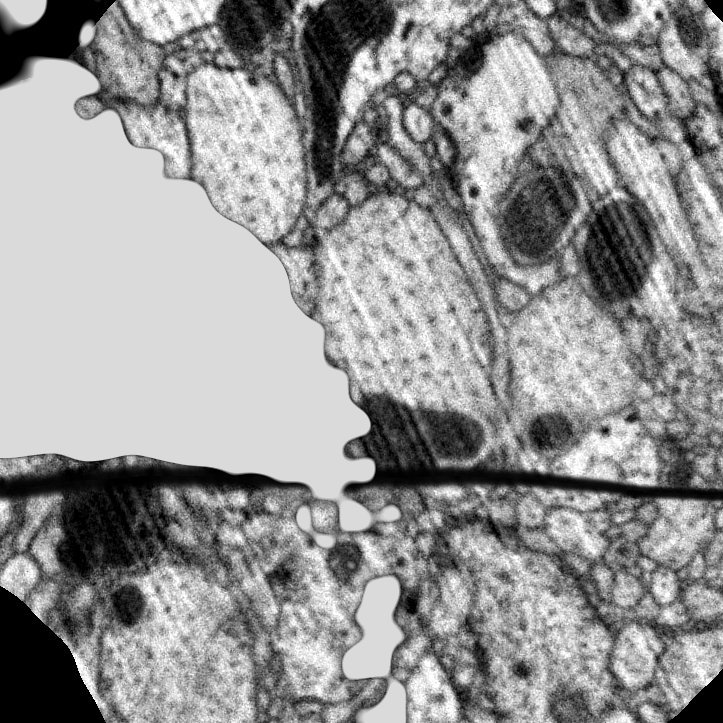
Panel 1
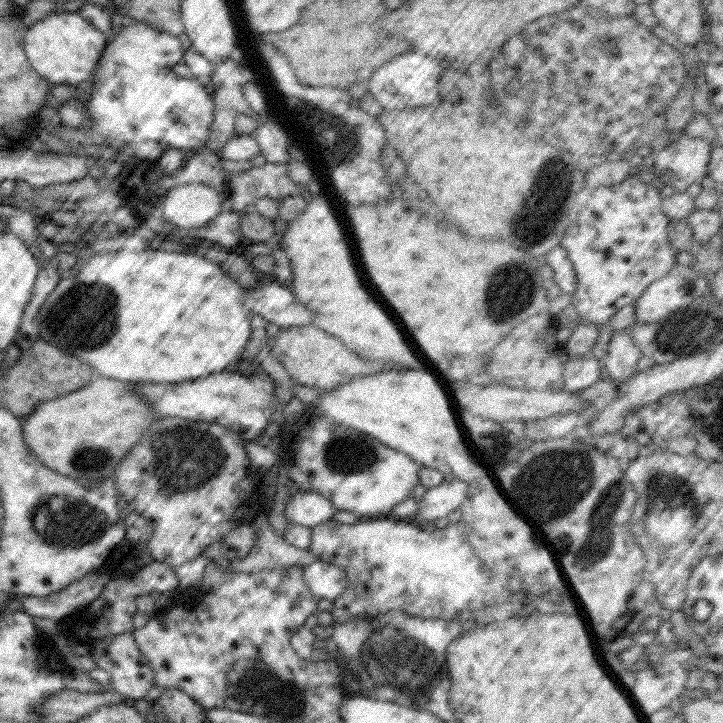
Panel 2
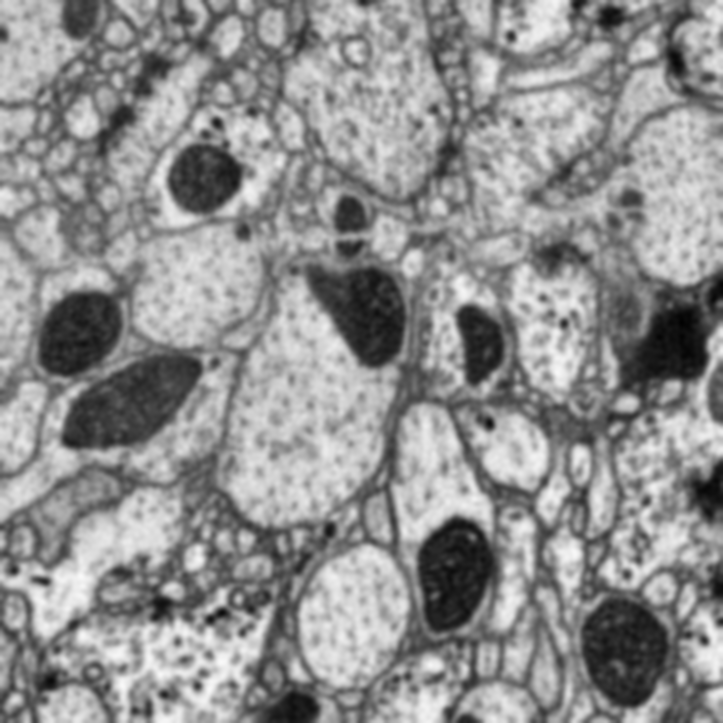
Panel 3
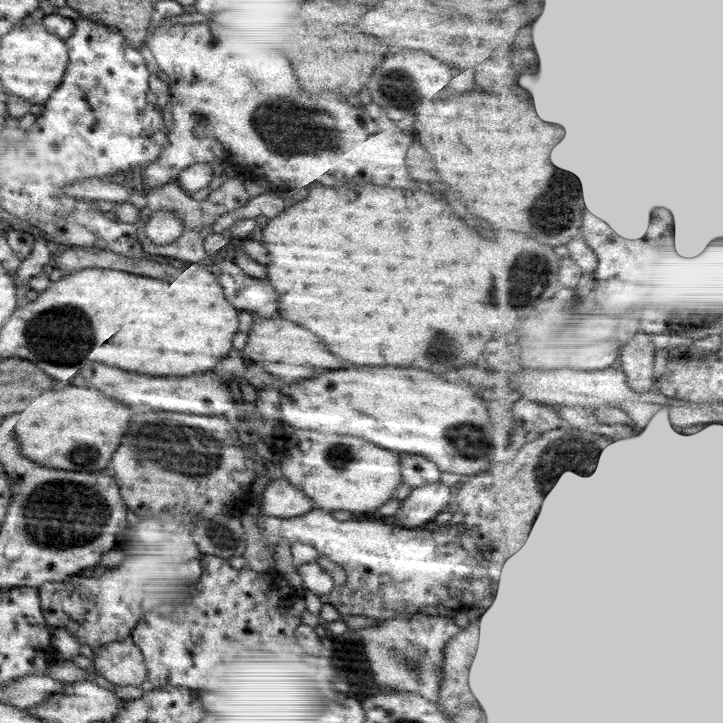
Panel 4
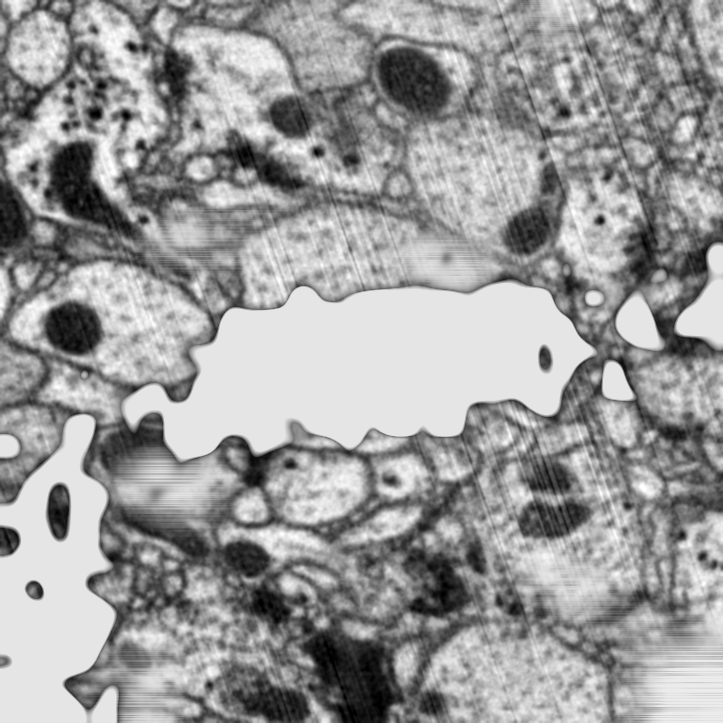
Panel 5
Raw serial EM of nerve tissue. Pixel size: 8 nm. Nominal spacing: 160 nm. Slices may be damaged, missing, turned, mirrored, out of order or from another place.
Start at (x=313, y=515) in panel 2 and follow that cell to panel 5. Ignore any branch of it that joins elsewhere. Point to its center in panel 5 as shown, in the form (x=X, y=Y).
(x=249, y=508)

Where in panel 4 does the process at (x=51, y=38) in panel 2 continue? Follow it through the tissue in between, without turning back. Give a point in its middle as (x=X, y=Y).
(x=29, y=63)

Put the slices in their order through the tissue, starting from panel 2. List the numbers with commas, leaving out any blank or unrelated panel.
2, 4, 5, 1, 3

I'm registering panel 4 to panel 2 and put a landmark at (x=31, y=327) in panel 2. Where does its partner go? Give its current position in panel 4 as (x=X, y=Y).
(x=13, y=341)

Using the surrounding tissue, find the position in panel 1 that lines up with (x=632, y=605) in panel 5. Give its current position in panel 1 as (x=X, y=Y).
(x=327, y=708)

